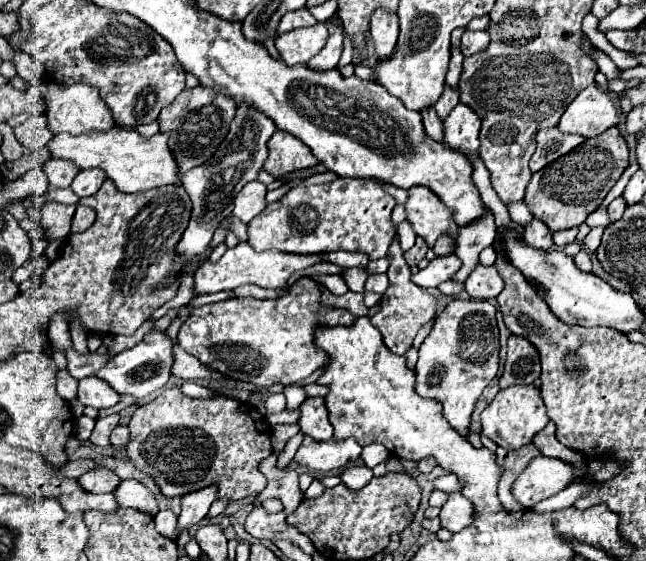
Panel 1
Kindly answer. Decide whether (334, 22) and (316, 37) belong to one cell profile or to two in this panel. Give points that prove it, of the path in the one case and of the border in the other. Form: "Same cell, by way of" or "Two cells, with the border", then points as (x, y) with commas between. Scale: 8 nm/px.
Two cells, with the border (307, 64), (326, 45), (329, 30), (325, 22)

